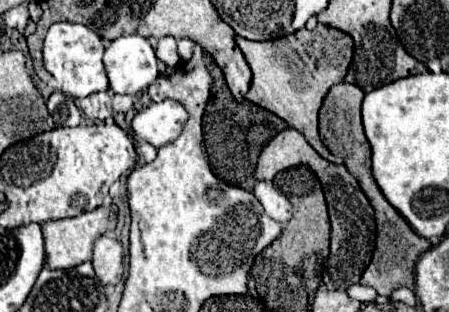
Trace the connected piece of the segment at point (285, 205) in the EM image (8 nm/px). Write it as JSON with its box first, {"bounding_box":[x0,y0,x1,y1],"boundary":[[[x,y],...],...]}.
{"bounding_box":[253,182,293,224],"boundary":[[[257,182],[253,194],[261,202],[265,214],[271,216],[273,220],[285,224],[293,216],[291,202],[271,182]]]}

